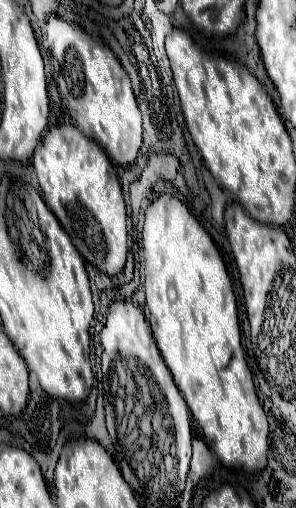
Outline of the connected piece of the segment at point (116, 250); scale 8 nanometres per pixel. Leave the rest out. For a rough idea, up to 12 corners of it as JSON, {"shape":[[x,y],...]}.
{"shape":[[50,127],[32,165],[86,261],[126,265],[126,205],[104,149]]}

